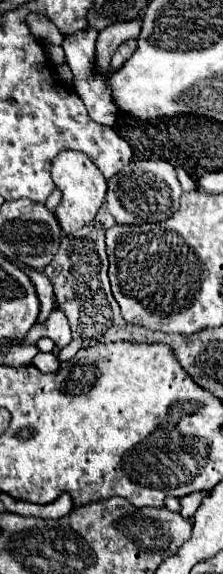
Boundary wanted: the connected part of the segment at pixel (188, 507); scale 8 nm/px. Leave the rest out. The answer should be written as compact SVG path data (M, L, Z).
M201 491L201 493L193 493L193 495L187 495L187 497L181 497L181 499L179 499L179 505L181 505L181 511L179 511L179 513L181 513L185 519L191 519L205 495L207 495L207 493Z

